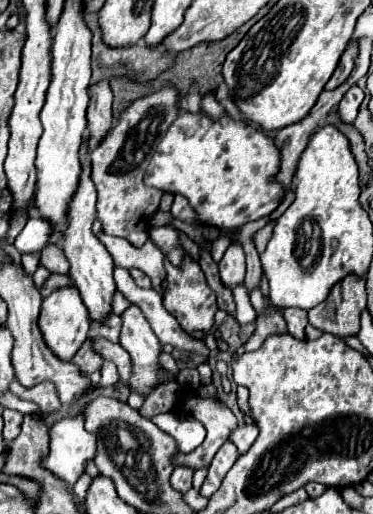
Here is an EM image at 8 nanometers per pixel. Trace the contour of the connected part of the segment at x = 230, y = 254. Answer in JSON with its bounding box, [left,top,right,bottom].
[219,245,245,289]

